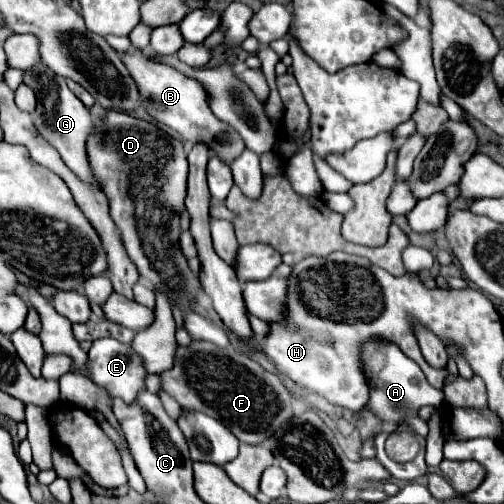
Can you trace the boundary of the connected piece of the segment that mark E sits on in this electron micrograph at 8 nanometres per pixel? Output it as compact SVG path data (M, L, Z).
M99 338L89 350L89 376L97 386L101 384L101 388L105 388L111 398L121 398L123 402L133 404L135 396L139 396L139 392L145 388L147 370L141 362L141 356L135 354L131 346L119 344L119 340Z

